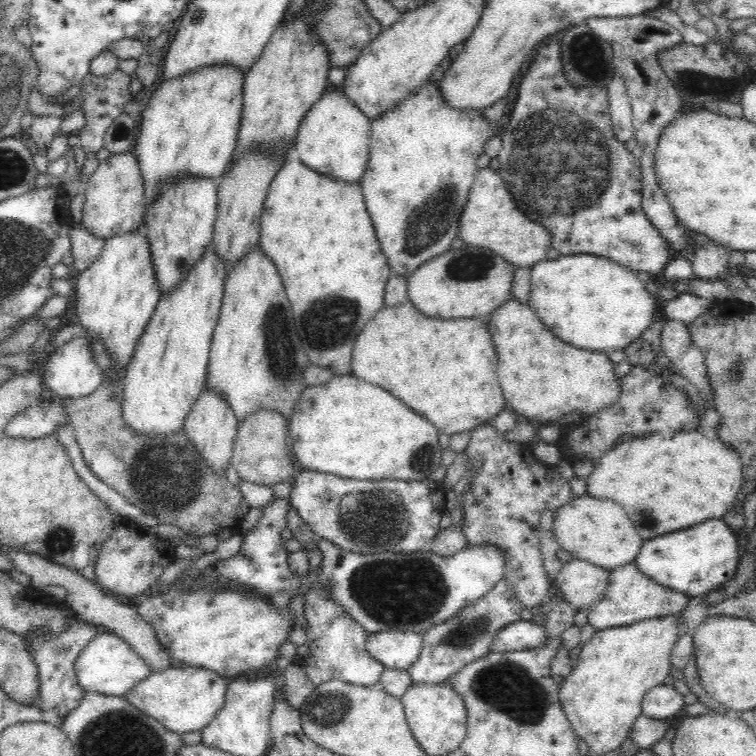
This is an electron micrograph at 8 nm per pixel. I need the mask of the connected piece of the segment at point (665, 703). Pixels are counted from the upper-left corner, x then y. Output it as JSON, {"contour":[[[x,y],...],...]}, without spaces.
{"contour":[[[658,685],[645,693],[641,714],[654,720],[670,718],[683,708],[684,698],[674,686]]]}

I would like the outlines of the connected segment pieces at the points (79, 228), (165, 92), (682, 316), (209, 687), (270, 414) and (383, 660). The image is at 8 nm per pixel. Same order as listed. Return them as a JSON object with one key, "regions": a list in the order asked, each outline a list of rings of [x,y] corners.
{"regions":[[[[78,222],[74,223],[70,230],[72,262],[68,278],[76,278],[83,270],[86,270],[102,252],[104,239],[94,237],[87,229]]],[[[212,65],[178,79],[162,81],[148,92],[138,121],[137,164],[144,186],[145,218],[138,232],[148,237],[146,214],[168,184],[184,178],[219,180],[231,162],[240,126],[245,74],[230,65]]],[[[682,294],[674,300],[667,300],[663,307],[667,321],[678,321],[687,325],[710,309],[712,303],[695,294]]],[[[168,668],[166,672],[156,672],[140,680],[123,698],[137,711],[156,719],[164,728],[183,735],[202,730],[218,714],[225,704],[227,682],[227,678],[204,668]]],[[[264,407],[247,419],[244,420],[244,424],[238,426],[230,460],[239,478],[268,487],[294,478],[299,467],[290,451],[288,418]]],[[[388,630],[368,634],[365,650],[373,660],[380,662],[385,670],[406,672],[418,660],[422,646],[420,633]]]]}

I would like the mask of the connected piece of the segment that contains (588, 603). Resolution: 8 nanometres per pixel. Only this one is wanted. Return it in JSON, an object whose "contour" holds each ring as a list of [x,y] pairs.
{"contour":[[[580,559],[564,563],[555,586],[574,610],[591,607],[609,582],[609,571]]]}

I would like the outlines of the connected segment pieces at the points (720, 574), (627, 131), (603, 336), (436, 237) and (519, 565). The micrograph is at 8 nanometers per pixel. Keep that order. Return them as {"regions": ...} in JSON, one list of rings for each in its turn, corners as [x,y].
{"regions":[[[[722,517],[710,519],[646,540],[633,562],[640,573],[664,588],[683,592],[689,597],[705,595],[726,584],[734,576],[738,566],[736,533],[728,527]]],[[[614,75],[607,84],[607,95],[615,137],[623,143],[633,139],[632,107],[624,81]]],[[[574,254],[544,259],[530,267],[530,294],[527,303],[534,309],[542,324],[560,340],[592,351],[606,348],[623,349],[645,332],[654,320],[656,299],[646,291],[645,284],[634,273],[604,256]]],[[[429,80],[403,100],[399,107],[371,122],[369,160],[359,184],[390,274],[404,275],[408,279],[427,260],[451,250],[450,244],[458,235],[459,219],[468,200],[472,180],[478,172],[477,158],[484,153],[484,142],[494,136],[496,126],[484,120],[482,111],[456,111],[448,107],[440,95],[438,82]]],[[[487,423],[474,428],[470,432],[469,442],[464,450],[466,453],[465,476],[470,477],[466,488],[458,494],[462,523],[460,529],[464,533],[467,546],[494,545],[504,551],[505,571],[504,581],[512,585],[516,599],[524,608],[536,607],[543,604],[550,596],[550,581],[544,571],[544,561],[540,548],[540,519],[544,510],[555,511],[563,504],[568,504],[573,495],[570,486],[556,467],[537,465],[533,453],[527,445],[506,439],[506,433],[498,431]]]]}

